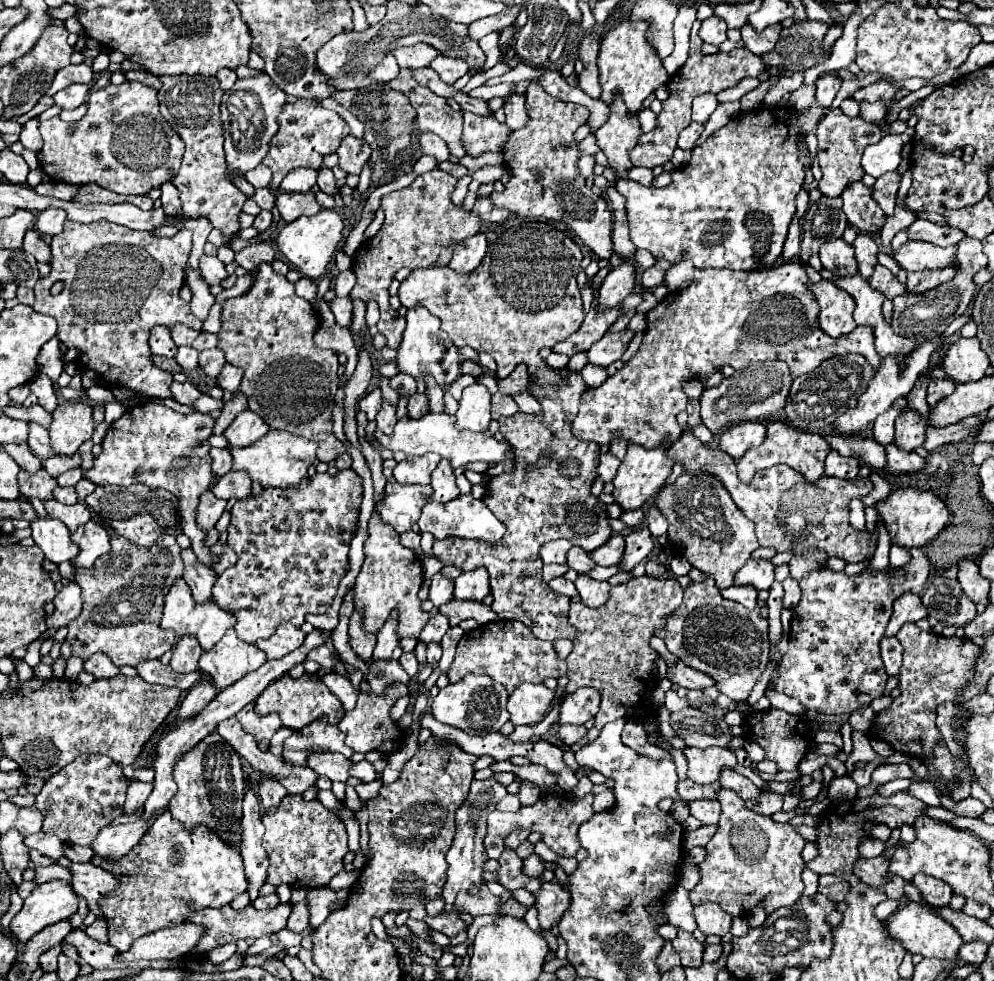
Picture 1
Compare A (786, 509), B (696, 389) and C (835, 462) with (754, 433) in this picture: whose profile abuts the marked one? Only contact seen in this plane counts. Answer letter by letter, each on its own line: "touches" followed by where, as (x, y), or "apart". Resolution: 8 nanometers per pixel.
A: touches (727, 453)
B: apart
C: apart

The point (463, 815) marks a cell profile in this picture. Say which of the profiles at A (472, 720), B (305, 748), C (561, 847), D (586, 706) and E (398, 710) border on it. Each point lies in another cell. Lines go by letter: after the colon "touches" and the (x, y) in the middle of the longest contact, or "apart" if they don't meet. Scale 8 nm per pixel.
A: apart
B: apart
C: touches (486, 835)
D: apart
E: apart

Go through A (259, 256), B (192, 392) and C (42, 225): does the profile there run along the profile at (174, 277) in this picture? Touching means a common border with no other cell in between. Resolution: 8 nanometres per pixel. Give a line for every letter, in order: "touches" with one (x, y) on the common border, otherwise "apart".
A: apart
B: touches (170, 389)
C: touches (62, 230)

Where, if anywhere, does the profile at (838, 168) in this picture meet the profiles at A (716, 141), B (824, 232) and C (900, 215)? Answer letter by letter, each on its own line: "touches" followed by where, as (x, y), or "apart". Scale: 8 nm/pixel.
A: touches (820, 120)
B: touches (831, 196)
C: apart

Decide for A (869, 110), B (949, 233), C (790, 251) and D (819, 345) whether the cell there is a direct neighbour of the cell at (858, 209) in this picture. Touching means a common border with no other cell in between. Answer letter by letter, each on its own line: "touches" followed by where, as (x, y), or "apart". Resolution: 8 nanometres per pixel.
A: apart
B: apart
C: apart
D: apart

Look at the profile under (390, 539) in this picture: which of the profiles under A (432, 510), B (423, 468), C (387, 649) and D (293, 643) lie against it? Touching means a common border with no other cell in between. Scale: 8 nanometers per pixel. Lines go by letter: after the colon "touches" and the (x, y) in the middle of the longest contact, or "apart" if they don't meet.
A: apart
B: apart
C: touches (396, 626)
D: apart

